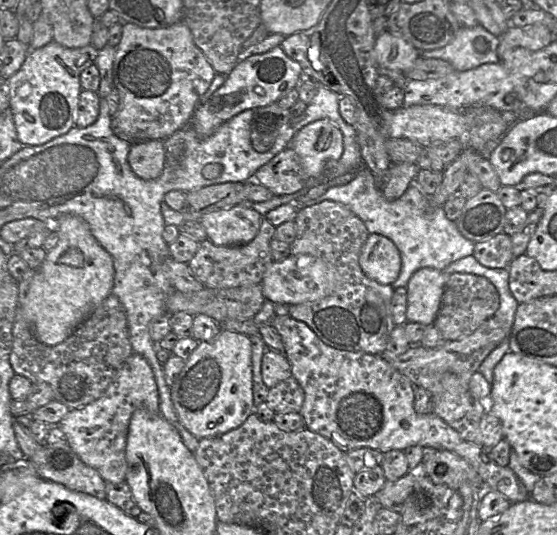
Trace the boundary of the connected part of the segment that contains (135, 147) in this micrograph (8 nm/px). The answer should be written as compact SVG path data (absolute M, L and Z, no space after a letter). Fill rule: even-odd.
M148 140L132 144L128 153L132 171L143 180L159 177L165 167L164 140Z

